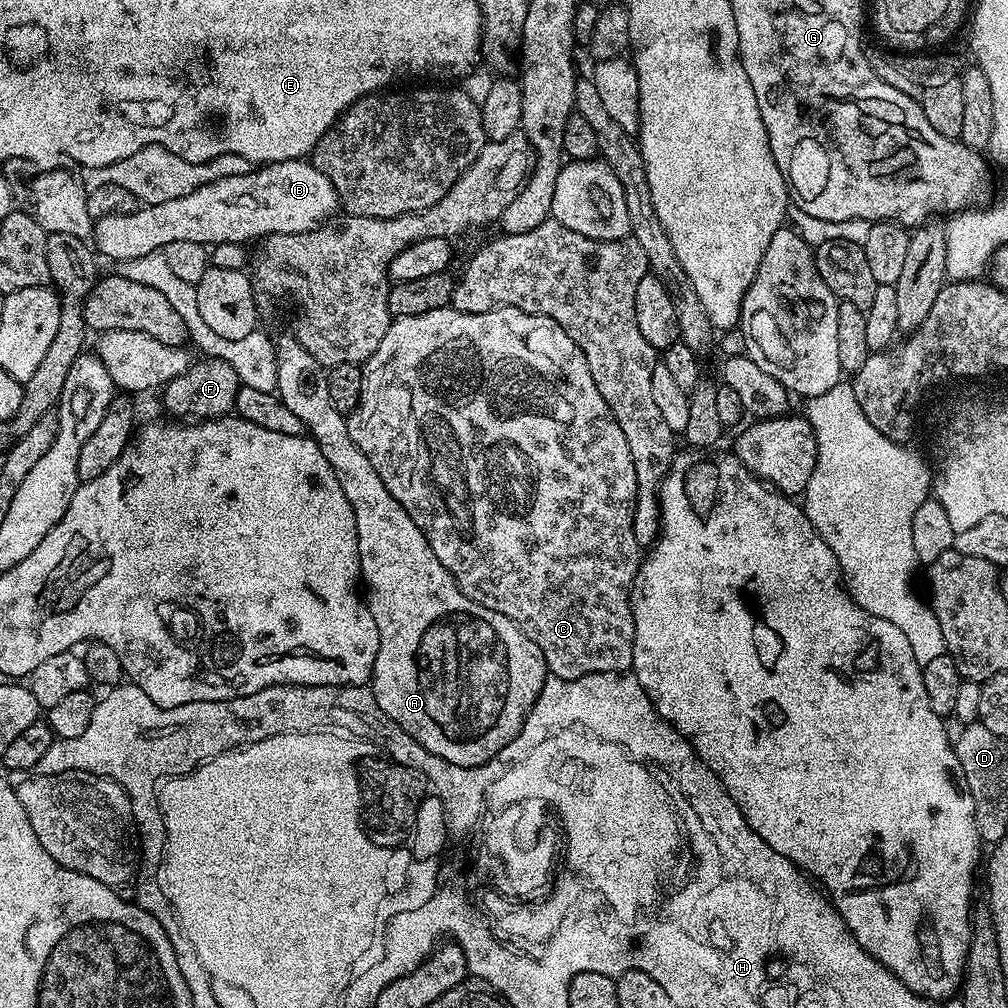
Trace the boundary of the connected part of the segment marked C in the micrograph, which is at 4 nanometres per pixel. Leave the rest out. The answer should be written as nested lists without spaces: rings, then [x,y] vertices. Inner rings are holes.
[[[449,306],[438,310],[426,310],[426,314],[395,317],[391,326],[386,330],[386,338],[382,338],[382,342],[378,342],[378,350],[374,350],[372,357],[364,361],[362,371],[364,377],[362,378],[360,401],[355,410],[347,413],[346,416],[350,438],[354,438],[354,446],[358,446],[358,450],[362,450],[362,454],[366,454],[370,466],[374,466],[374,470],[378,470],[378,478],[382,478],[382,482],[386,482],[386,490],[390,490],[390,494],[394,494],[394,498],[402,506],[402,510],[406,510],[406,514],[410,514],[414,526],[418,526],[418,530],[422,530],[426,542],[430,542],[430,550],[434,550],[438,562],[442,562],[442,566],[446,566],[446,570],[450,570],[450,574],[455,578],[456,585],[462,590],[462,594],[466,594],[466,598],[470,598],[474,602],[478,602],[478,606],[486,606],[486,610],[494,610],[498,614],[510,618],[510,622],[517,624],[522,630],[522,634],[526,634],[526,638],[530,638],[530,642],[534,642],[534,646],[538,646],[538,650],[542,650],[542,658],[546,662],[549,673],[553,676],[563,680],[573,680],[582,678],[586,674],[627,673],[631,669],[634,658],[632,583],[638,574],[642,559],[642,549],[640,543],[634,538],[634,526],[632,525],[632,507],[636,504],[634,458],[630,458],[630,446],[626,442],[626,434],[622,434],[622,426],[618,426],[610,406],[606,406],[606,398],[602,398],[602,394],[598,394],[598,386],[594,386],[590,366],[586,362],[582,350],[578,350],[574,338],[570,338],[570,334],[566,334],[566,330],[562,330],[562,326],[558,326],[558,322],[554,322],[548,316],[534,316],[531,312],[523,312],[517,308],[497,306],[489,312],[459,312],[457,308]]]

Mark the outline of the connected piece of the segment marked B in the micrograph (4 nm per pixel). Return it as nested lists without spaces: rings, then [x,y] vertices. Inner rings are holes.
[[[307,159],[287,160],[257,167],[246,174],[216,180],[213,184],[202,186],[182,198],[170,198],[170,202],[140,206],[130,214],[99,217],[94,224],[94,244],[101,257],[109,256],[112,262],[119,262],[159,252],[170,246],[170,242],[198,242],[205,246],[244,244],[247,240],[259,241],[265,236],[274,234],[312,232],[321,224],[327,224],[337,212],[336,191],[330,178],[326,178],[326,174],[322,174],[322,170],[318,170],[316,165]]]

